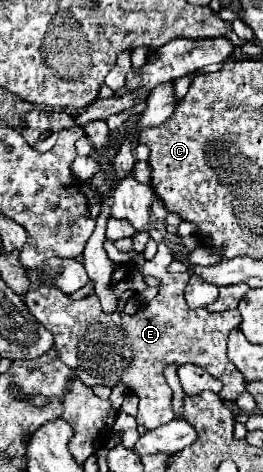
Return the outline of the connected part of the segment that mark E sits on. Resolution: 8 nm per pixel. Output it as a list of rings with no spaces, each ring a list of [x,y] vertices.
[[[160,243],[156,257],[146,261],[142,267],[142,273],[150,273],[160,279],[160,291],[150,303],[138,307],[134,315],[118,311],[104,313],[96,293],[82,299],[72,299],[70,295],[60,293],[60,289],[54,289],[54,285],[40,283],[38,289],[24,295],[28,311],[54,335],[54,349],[62,363],[74,369],[74,373],[78,373],[78,377],[90,387],[114,387],[122,383],[138,395],[144,409],[138,409],[136,421],[146,429],[156,429],[175,418],[170,409],[173,393],[164,377],[164,369],[168,365],[192,363],[206,369],[222,381],[224,387],[218,395],[224,403],[234,403],[246,391],[242,373],[226,357],[228,335],[232,329],[240,327],[240,313],[236,309],[222,313],[188,309],[184,303],[184,287],[190,273],[168,273],[166,265],[172,261],[172,251],[166,243]]]

